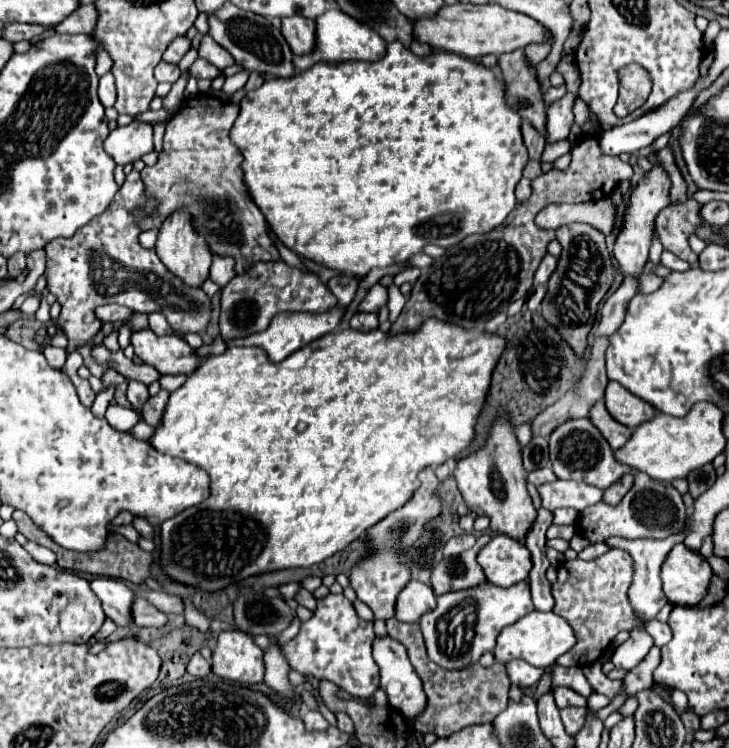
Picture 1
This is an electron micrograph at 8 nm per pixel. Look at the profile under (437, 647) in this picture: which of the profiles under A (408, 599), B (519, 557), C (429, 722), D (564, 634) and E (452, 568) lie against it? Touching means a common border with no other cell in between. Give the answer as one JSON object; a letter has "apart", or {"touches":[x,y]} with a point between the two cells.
{"A":{"touches":[429,610]},"B":{"touches":[504,587]},"C":{"touches":[434,661]},"D":{"touches":[509,625]},"E":{"touches":[462,589]}}

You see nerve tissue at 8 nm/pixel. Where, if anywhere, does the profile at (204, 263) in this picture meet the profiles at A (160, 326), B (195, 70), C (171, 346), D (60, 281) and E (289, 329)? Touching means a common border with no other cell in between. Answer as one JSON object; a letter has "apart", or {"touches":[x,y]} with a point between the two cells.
{"A":"apart","B":"apart","C":"apart","D":{"touches":[173,273]},"E":"apart"}

